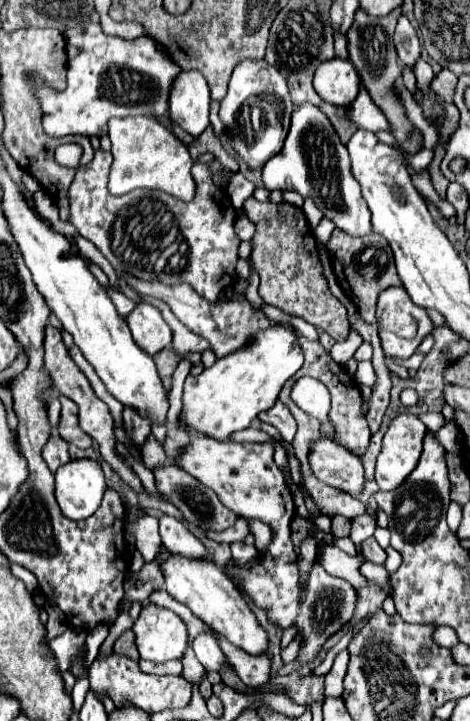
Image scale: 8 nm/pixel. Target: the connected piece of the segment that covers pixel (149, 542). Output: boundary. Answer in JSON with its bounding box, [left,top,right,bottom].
[125,516,161,564]

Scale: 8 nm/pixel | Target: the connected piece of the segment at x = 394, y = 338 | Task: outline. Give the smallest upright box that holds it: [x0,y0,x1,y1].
[377,286,433,360]

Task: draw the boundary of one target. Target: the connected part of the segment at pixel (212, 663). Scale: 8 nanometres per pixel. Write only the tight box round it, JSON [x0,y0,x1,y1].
[193,632,225,672]

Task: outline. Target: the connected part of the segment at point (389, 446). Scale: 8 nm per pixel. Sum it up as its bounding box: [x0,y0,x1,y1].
[375,412,427,492]

